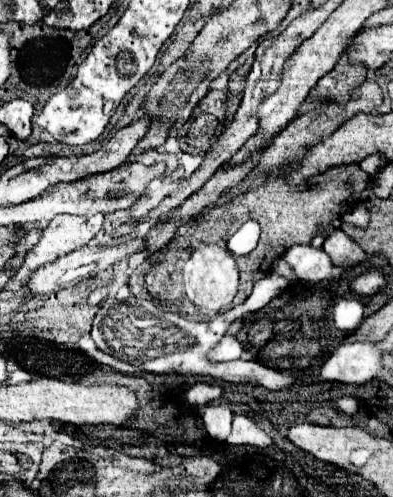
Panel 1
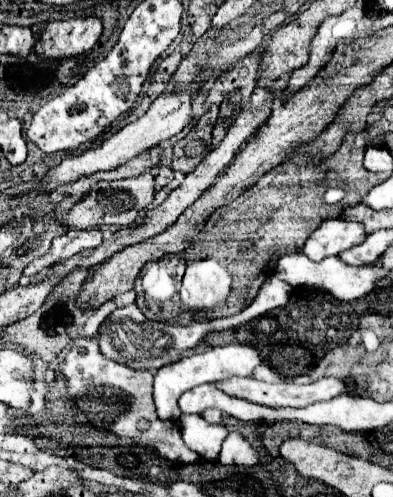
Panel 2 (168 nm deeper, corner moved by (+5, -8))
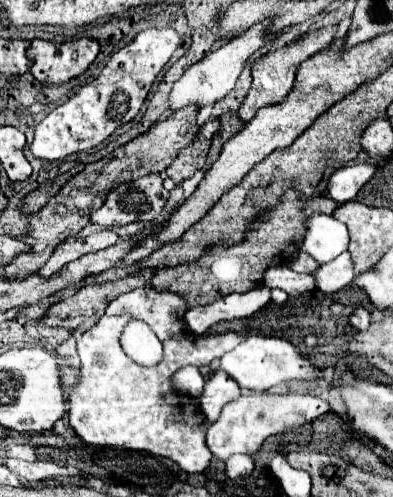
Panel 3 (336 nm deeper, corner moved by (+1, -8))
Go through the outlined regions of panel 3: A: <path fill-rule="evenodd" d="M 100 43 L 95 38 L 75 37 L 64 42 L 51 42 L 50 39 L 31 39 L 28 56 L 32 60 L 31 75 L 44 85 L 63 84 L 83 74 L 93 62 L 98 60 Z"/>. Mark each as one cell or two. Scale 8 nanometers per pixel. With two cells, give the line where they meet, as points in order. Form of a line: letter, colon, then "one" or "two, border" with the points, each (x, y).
A: one

